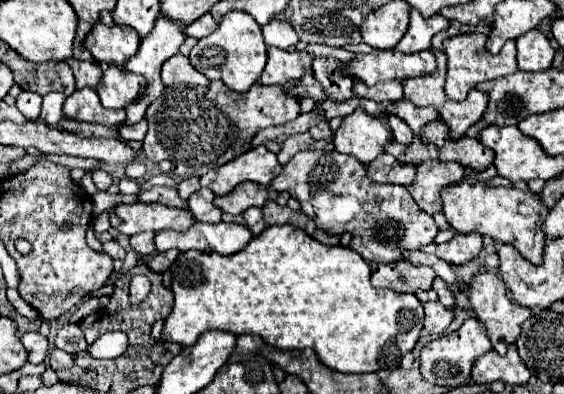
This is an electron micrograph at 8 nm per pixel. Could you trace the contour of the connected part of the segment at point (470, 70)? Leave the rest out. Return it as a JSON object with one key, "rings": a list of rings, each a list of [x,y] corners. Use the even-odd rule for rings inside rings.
{"rings":[[[473,32],[473,34],[459,34],[455,38],[447,38],[443,40],[443,50],[447,54],[447,82],[445,82],[445,94],[451,98],[451,100],[465,100],[469,90],[473,90],[479,82],[485,82],[485,80],[495,80],[495,78],[501,78],[501,76],[507,76],[507,74],[513,74],[517,72],[517,60],[515,60],[515,42],[507,42],[503,48],[501,48],[501,54],[493,56],[489,54],[487,50],[487,36],[485,34],[479,34],[479,32]]]}

